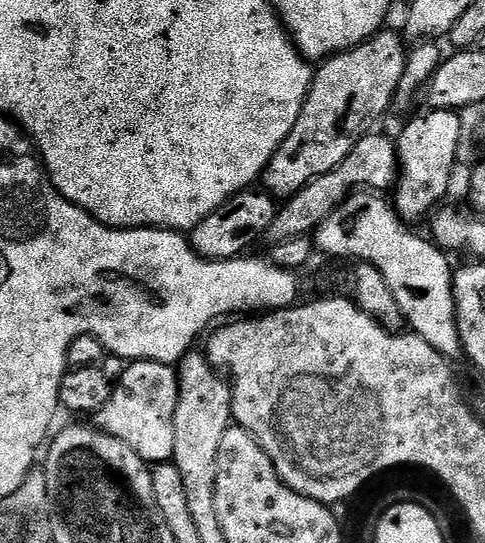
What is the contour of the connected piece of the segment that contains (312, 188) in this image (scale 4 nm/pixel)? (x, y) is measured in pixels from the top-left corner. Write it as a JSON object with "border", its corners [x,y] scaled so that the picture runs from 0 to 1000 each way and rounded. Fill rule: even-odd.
{"border":[[[773,239],[761,250],[746,250],[742,262],[734,262],[726,284],[718,284],[718,291],[709,291],[709,298],[701,298],[693,313],[676,313],[676,320],[660,320],[660,328],[635,335],[627,350],[596,363],[565,396],[565,407],[548,427],[546,440],[557,442],[559,451],[569,451],[577,446],[594,446],[612,435],[645,429],[728,354],[769,350],[781,357],[802,355],[819,341],[825,322],[821,267],[806,252],[802,258],[800,252],[786,250],[784,243]]]}

